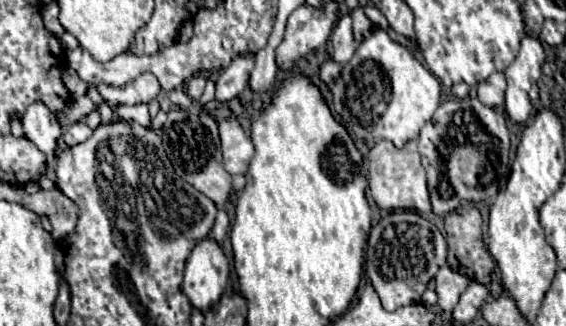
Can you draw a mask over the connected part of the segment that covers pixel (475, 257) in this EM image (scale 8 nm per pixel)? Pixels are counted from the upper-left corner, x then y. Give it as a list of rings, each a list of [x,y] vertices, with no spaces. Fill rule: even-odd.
[[[471,209],[467,213],[449,213],[445,217],[445,239],[449,245],[447,263],[451,269],[467,275],[469,279],[489,285],[495,261],[481,239],[481,225],[483,221],[479,209]]]

